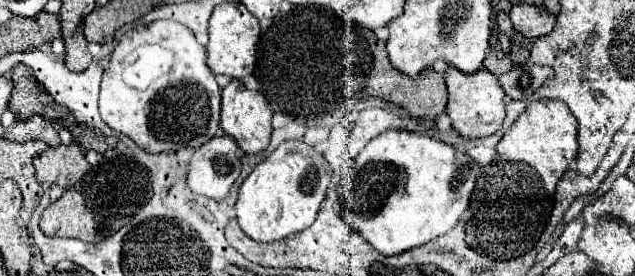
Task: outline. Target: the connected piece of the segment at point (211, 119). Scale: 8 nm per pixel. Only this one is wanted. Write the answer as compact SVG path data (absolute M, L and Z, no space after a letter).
M162 19L154 25L142 25L126 31L110 55L108 67L102 75L100 117L108 127L128 135L148 153L200 147L212 139L220 125L220 87L206 65L206 51L196 41L194 33L182 23Z

